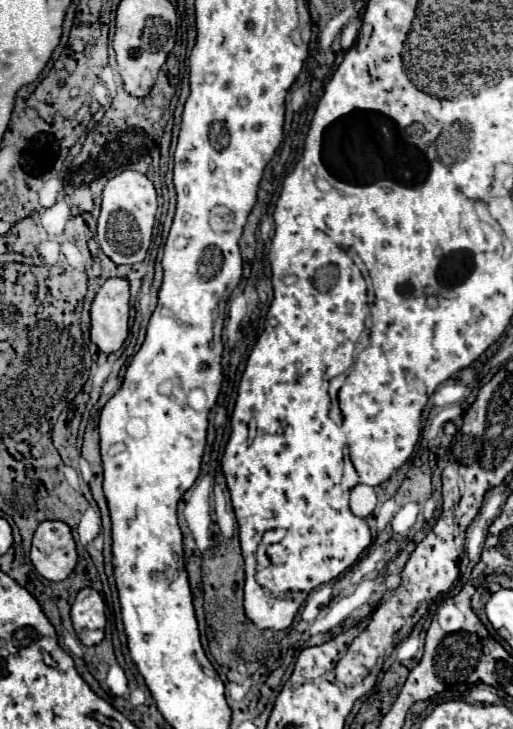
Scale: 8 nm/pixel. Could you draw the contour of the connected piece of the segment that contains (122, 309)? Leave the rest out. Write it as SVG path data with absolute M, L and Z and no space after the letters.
M108 279L90 309L90 341L104 353L118 351L128 337L130 291L124 279Z

